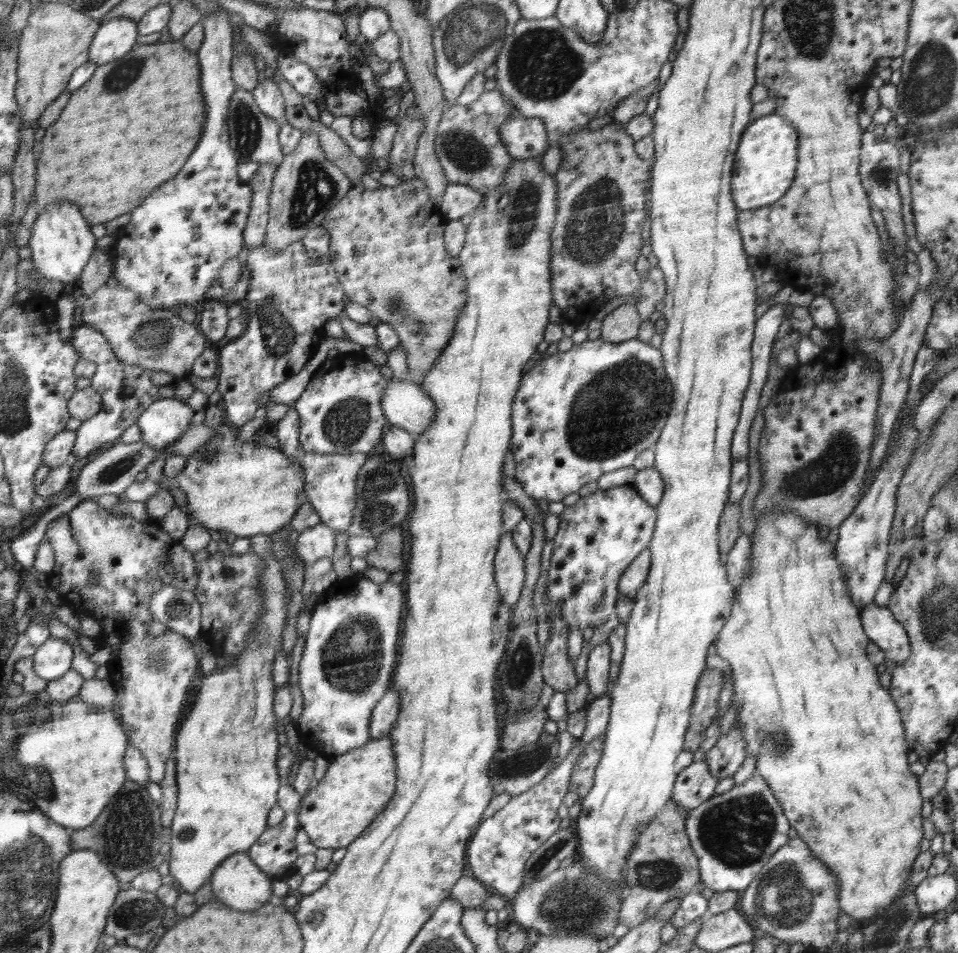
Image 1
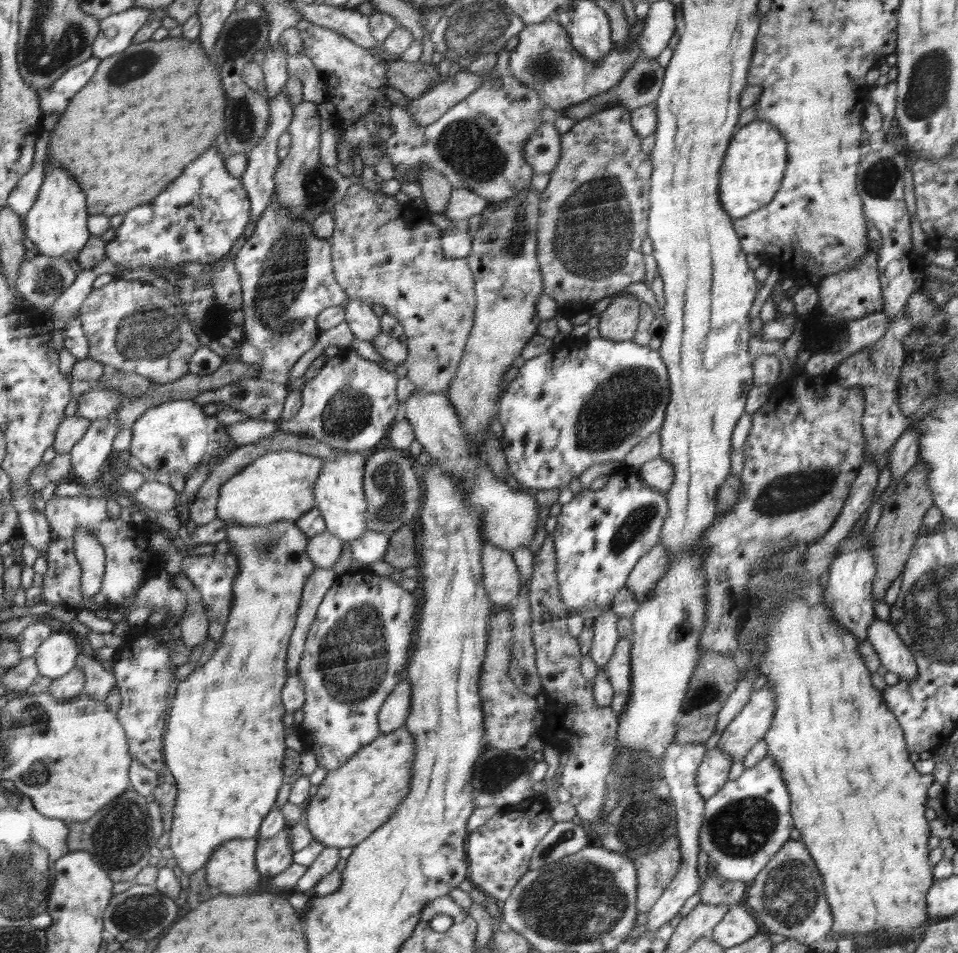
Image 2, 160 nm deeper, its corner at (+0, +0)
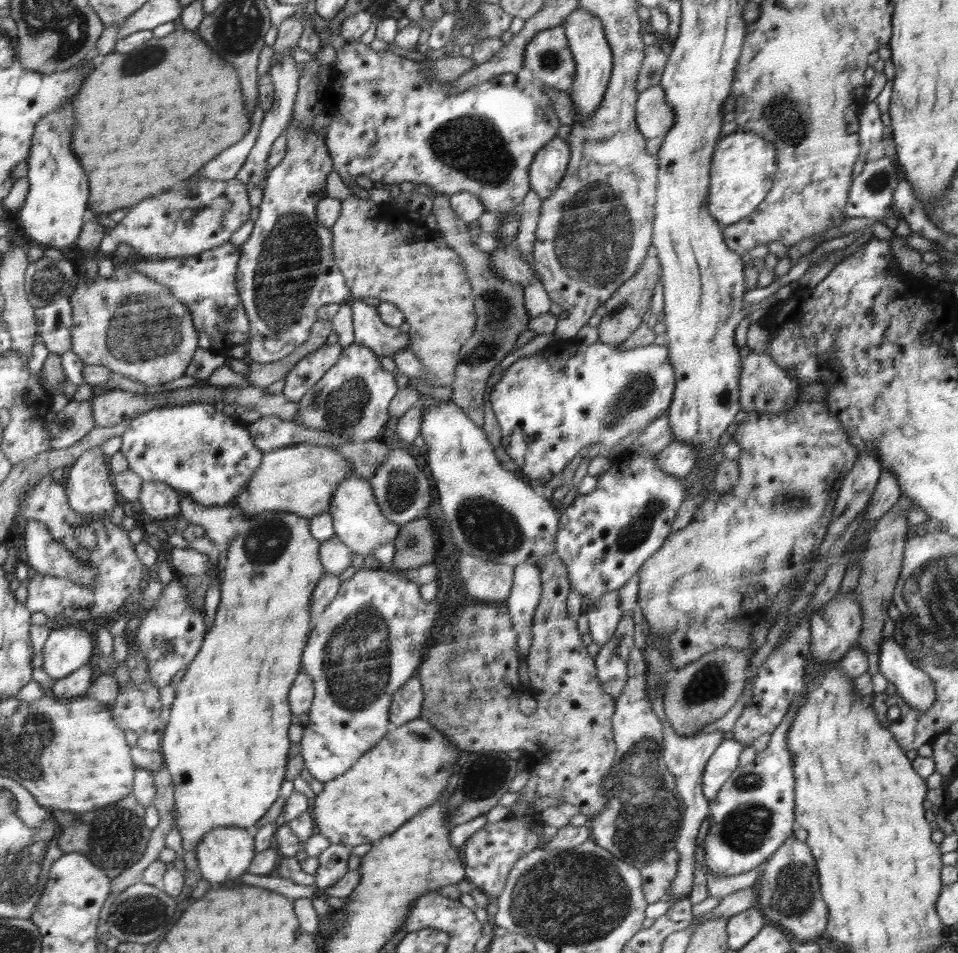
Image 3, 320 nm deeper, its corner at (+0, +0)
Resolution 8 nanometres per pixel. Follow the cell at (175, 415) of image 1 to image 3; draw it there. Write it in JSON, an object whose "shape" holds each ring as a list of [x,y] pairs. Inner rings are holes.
{"shape":[[[205,400],[190,401],[182,405],[168,405],[163,407],[156,407],[130,421],[129,427],[121,434],[122,446],[120,452],[126,457],[128,461],[128,470],[135,472],[143,482],[163,482],[170,485],[177,492],[185,492],[190,498],[204,506],[226,506],[231,505],[235,498],[247,487],[251,481],[251,477],[262,464],[263,451],[259,449],[251,437],[248,425],[242,424],[234,416],[226,416],[222,412],[216,412],[214,408],[215,403]]]}

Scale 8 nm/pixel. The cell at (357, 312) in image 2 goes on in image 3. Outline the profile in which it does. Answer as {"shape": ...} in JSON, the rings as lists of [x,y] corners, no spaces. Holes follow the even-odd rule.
{"shape":[[[350,300],[353,310],[354,343],[367,346],[380,356],[393,358],[400,350],[411,346],[411,339],[399,328],[388,326],[376,307],[363,300]]]}

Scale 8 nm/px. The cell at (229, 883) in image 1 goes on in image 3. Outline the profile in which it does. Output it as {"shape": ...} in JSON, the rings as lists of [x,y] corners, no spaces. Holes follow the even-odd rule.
{"shape":[[[220,827],[208,832],[204,836],[204,846],[200,846],[200,850],[195,852],[202,876],[211,884],[216,882],[226,884],[226,880],[238,878],[249,872],[248,868],[254,863],[256,854],[255,837],[252,831],[244,827]]]}

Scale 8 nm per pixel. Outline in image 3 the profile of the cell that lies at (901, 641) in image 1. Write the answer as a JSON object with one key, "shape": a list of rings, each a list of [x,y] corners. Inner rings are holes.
{"shape":[[[883,638],[879,670],[887,682],[896,686],[898,699],[916,710],[928,710],[937,694],[932,680],[906,658],[903,646],[893,638]]]}

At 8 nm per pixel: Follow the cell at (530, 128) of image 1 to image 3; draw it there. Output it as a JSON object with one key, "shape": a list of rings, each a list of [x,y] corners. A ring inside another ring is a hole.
{"shape":[[[555,136],[549,140],[538,156],[534,158],[531,164],[531,191],[534,191],[544,202],[566,174],[566,169],[571,157],[570,147],[566,140]]]}

